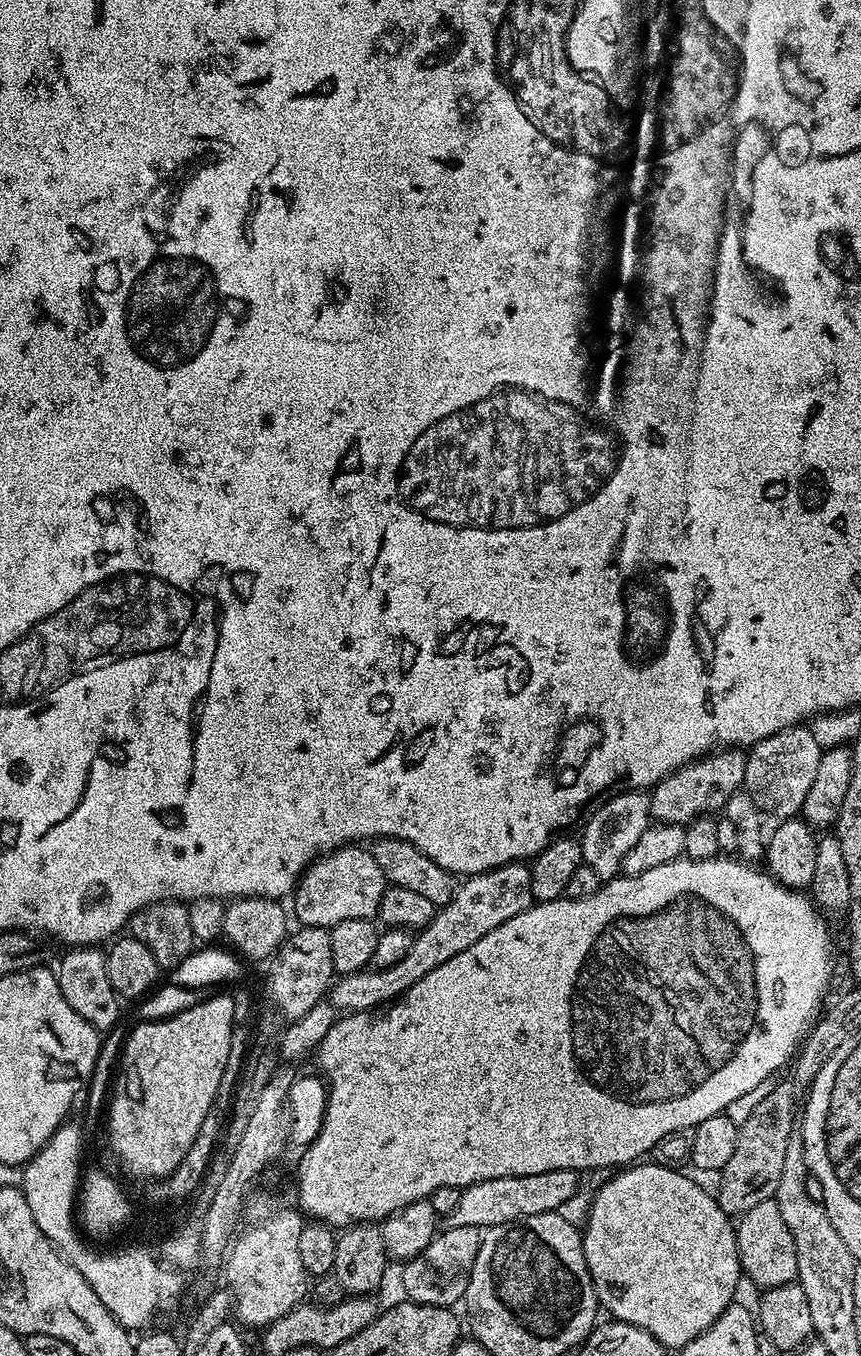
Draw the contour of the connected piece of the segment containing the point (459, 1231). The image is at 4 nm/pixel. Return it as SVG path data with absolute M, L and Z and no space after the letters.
M456 1218L445 1223L430 1250L426 1250L426 1254L422 1254L406 1270L407 1291L430 1302L459 1305L466 1290L470 1290L470 1278L474 1274L474 1266L478 1266L478 1254L482 1254L485 1231L485 1225L469 1220Z

